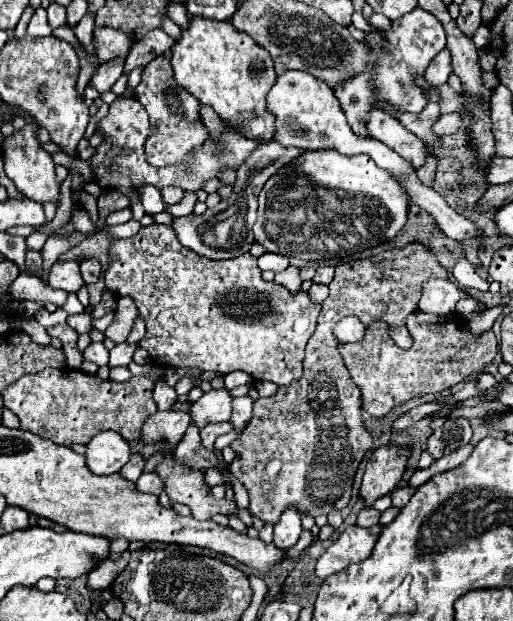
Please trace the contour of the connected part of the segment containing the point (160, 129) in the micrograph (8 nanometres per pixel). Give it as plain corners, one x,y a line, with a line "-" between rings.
158,57
144,67
142,81
136,87
136,99
146,107
150,115
150,135
146,139
146,161
150,165
174,165
208,139
208,131
198,117
198,99
176,83
170,61
166,57

